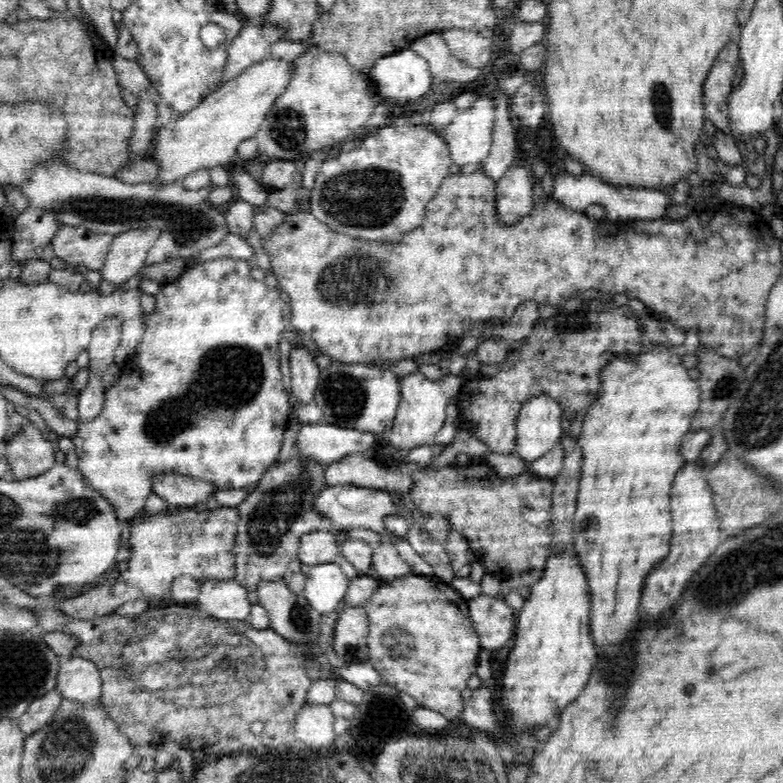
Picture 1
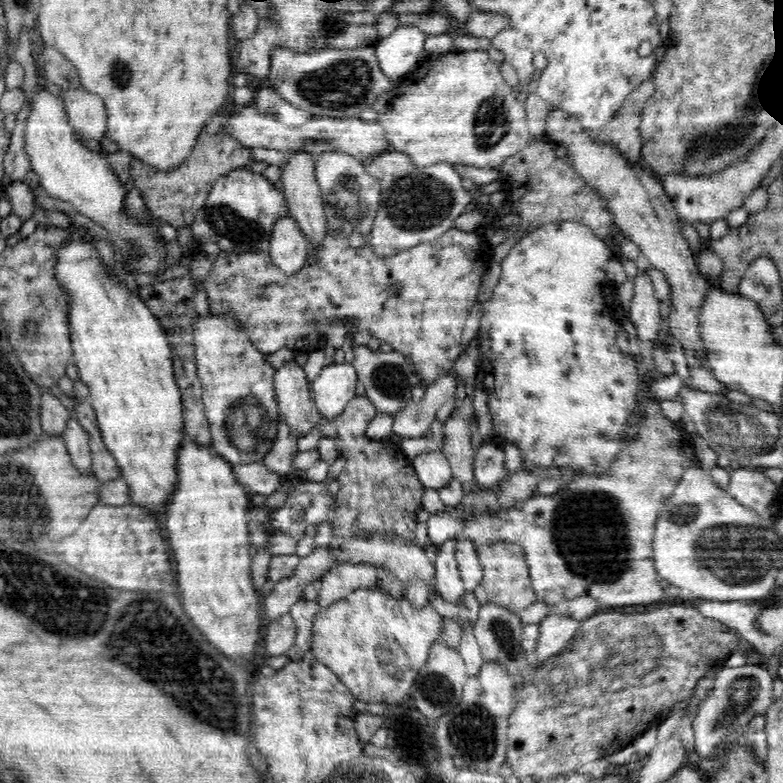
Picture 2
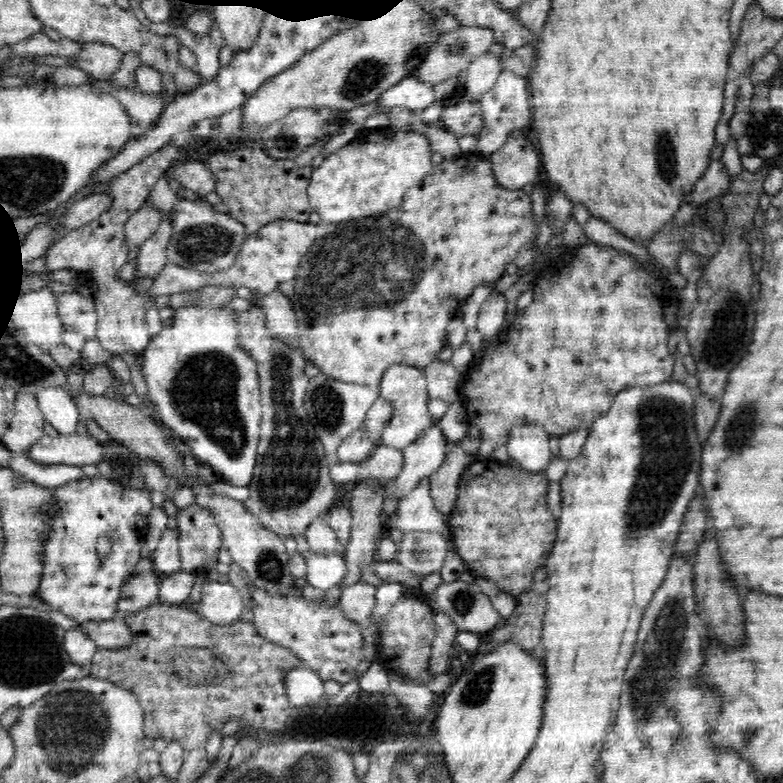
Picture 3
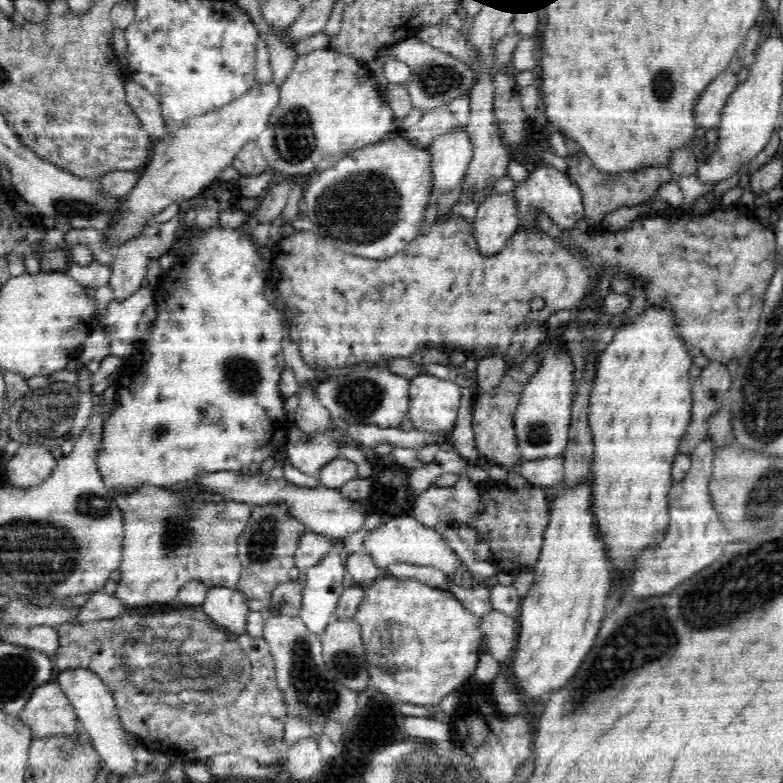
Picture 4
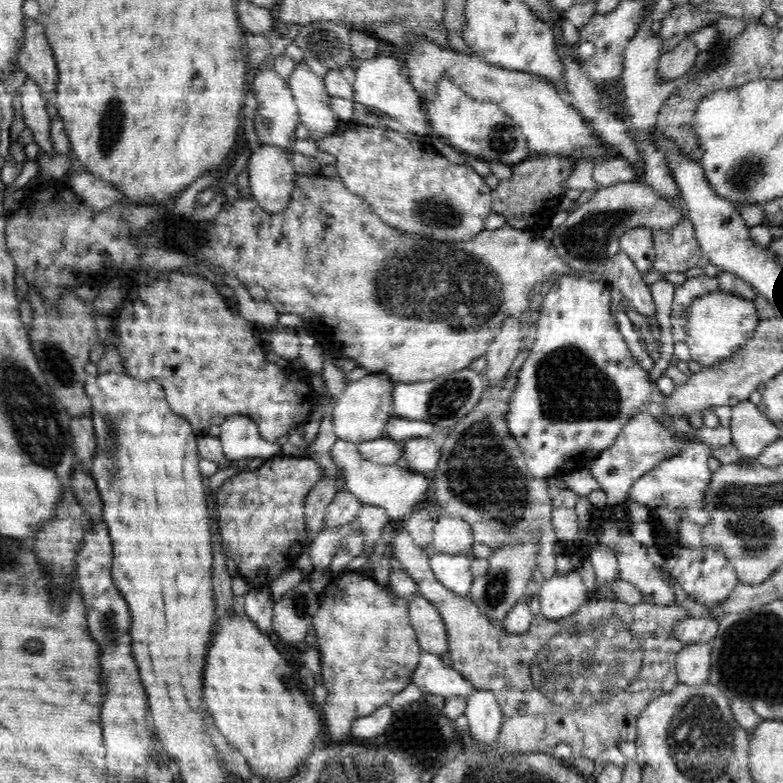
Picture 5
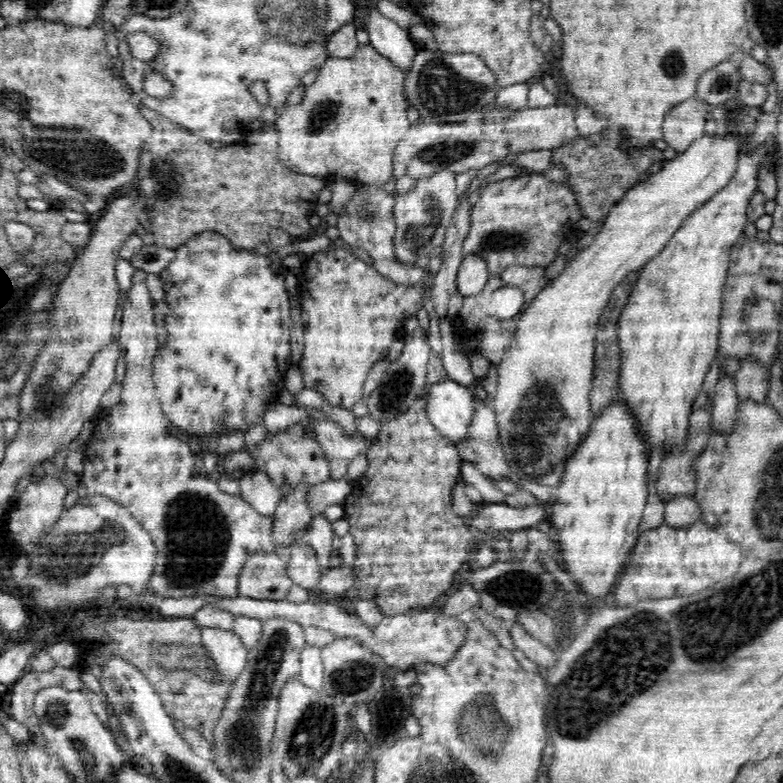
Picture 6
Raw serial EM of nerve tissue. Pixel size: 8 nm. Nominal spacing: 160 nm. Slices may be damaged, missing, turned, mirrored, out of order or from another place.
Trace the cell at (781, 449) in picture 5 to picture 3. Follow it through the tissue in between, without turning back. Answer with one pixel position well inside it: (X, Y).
(48, 477)

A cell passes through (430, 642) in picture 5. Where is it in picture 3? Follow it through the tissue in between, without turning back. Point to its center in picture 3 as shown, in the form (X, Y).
(357, 602)

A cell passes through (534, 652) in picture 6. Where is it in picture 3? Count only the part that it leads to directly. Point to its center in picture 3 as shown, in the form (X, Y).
(471, 610)

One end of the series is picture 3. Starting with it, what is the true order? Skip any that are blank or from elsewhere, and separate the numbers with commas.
3, 5, 1, 4, 2, 6

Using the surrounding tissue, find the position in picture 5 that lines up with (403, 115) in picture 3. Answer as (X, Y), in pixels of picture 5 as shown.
(381, 114)

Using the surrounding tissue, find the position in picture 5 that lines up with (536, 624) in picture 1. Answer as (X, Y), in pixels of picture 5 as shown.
(244, 628)

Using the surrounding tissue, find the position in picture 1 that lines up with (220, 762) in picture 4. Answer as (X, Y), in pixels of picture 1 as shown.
(224, 755)

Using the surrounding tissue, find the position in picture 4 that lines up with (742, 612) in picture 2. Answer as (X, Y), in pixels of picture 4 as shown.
(49, 626)

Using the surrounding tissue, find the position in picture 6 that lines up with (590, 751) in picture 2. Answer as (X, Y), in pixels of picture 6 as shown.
(198, 745)

